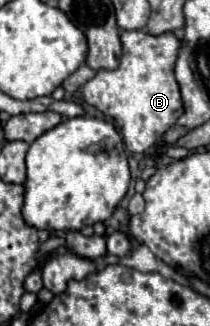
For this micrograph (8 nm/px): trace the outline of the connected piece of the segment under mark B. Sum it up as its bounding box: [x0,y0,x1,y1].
[82,30,184,154]

